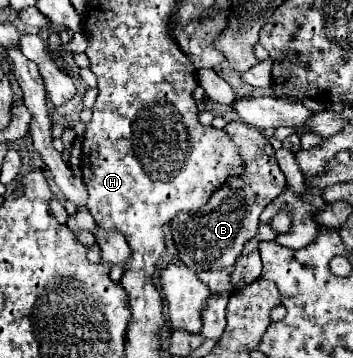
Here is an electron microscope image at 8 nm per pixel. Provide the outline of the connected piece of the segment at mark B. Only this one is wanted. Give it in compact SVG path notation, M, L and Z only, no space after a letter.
M238 122L238 124L226 124L226 132L242 152L242 158L246 162L246 174L242 178L232 180L224 188L216 190L214 196L210 196L208 204L196 210L192 220L170 222L170 232L178 248L178 256L182 264L186 268L192 268L194 272L226 270L234 266L246 242L258 234L262 210L286 188L286 176L278 168L274 148L260 130Z

